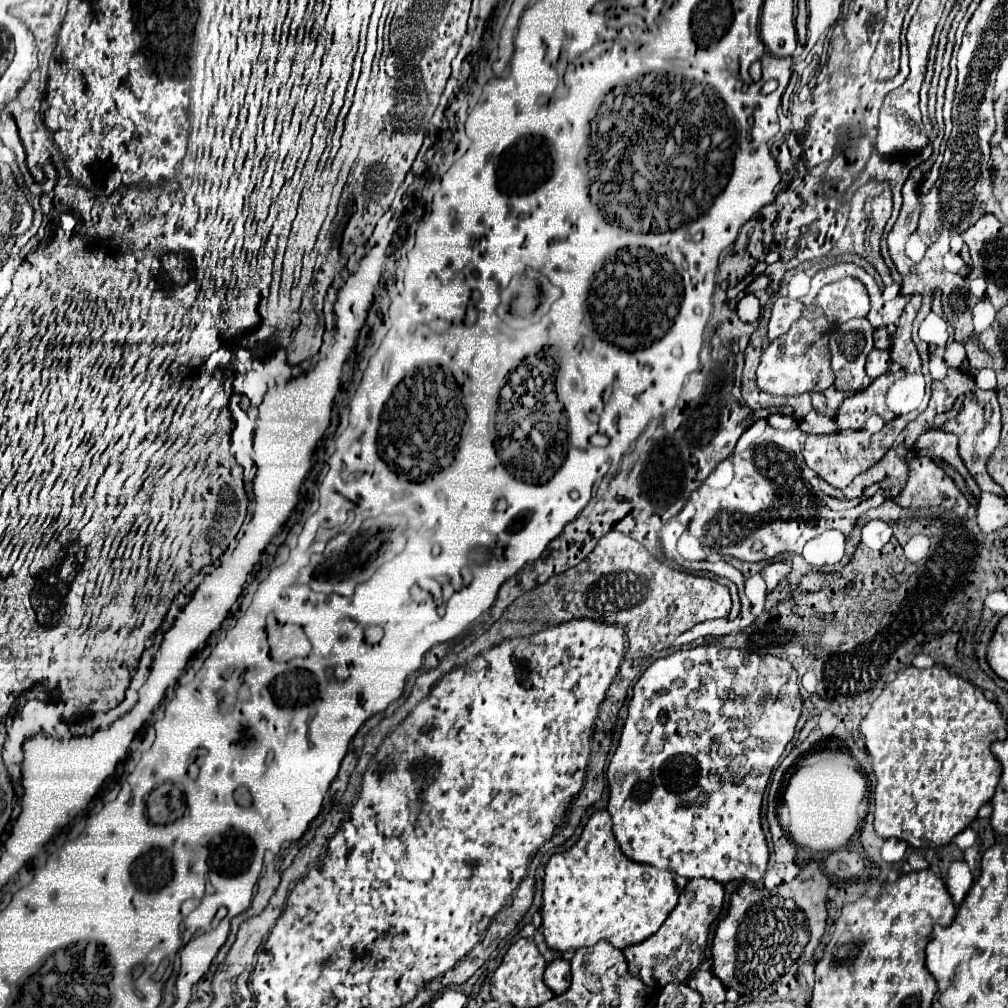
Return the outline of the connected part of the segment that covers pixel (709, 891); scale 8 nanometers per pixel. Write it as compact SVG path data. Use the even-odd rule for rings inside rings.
M710 879L688 881L686 889L680 893L678 905L670 917L662 923L662 929L638 945L624 949L630 973L634 973L644 985L652 989L662 989L668 983L686 983L694 969L704 961L704 951L708 945L710 925L718 919L724 905L724 885Z

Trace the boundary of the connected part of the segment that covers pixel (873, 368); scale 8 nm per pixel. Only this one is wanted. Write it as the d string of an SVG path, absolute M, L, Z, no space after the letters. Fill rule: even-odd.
M872 349L866 361L866 373L870 379L880 377L882 373L886 373L890 369L890 353L888 351L880 351L880 349Z

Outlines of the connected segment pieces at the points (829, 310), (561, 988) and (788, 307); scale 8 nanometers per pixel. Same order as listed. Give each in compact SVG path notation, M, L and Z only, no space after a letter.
M850 277L826 285L814 299L814 305L824 311L826 319L834 327L854 317L866 317L870 309L866 287L858 279Z
M556 959L552 961L548 967L546 967L546 973L544 973L544 983L556 993L564 993L568 989L572 981L572 973L570 973L570 961L566 959Z
M778 297L772 305L772 317L768 323L768 339L774 341L782 333L786 333L786 329L790 329L790 325L798 321L798 317L802 317L802 311L804 311L804 305L800 301L794 301L790 297Z

